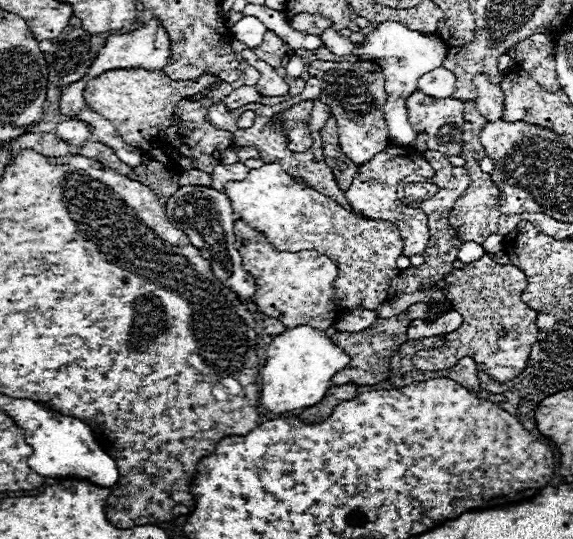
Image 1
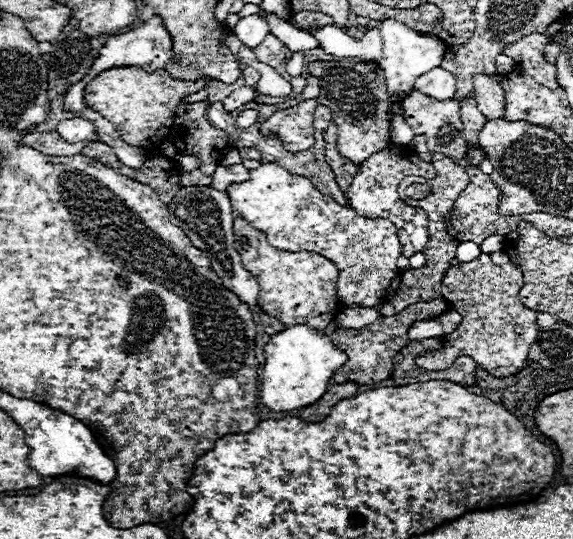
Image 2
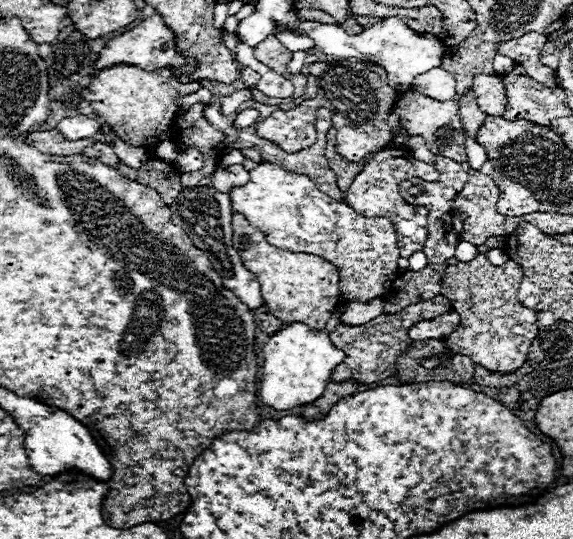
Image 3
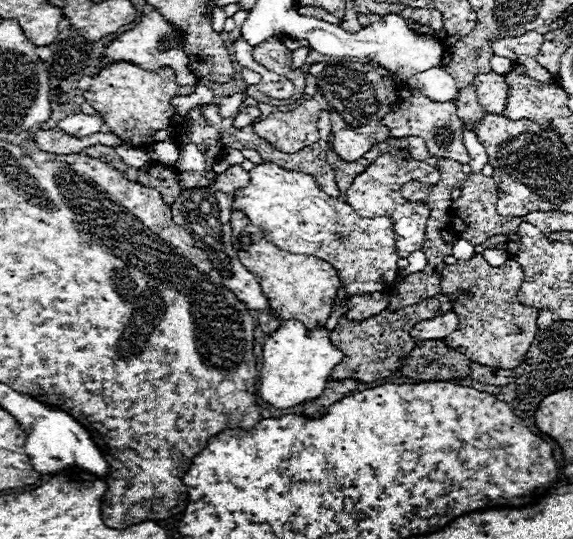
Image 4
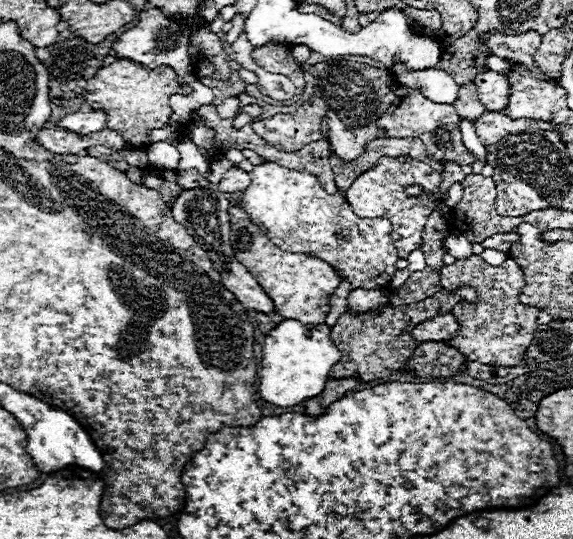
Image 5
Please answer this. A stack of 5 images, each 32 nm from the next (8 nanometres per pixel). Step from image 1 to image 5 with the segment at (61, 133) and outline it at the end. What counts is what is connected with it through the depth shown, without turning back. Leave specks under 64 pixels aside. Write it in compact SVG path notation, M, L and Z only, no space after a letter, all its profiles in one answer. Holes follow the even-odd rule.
M92 110L92 112L72 112L68 116L64 116L58 122L60 128L76 132L76 134L92 134L92 132L100 132L106 128L106 114L100 110Z

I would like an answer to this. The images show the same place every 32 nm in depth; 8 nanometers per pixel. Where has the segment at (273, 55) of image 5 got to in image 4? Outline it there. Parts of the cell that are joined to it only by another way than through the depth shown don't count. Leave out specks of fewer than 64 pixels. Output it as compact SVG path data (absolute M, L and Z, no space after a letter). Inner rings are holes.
M268 38L268 42L262 42L260 46L254 46L254 60L262 66L266 66L268 70L274 70L276 74L282 74L286 76L288 80L294 82L294 88L296 88L296 94L286 102L286 104L292 104L296 102L298 98L302 98L304 94L304 88L306 88L306 76L302 70L294 72L290 68L290 62L292 62L292 52L276 38Z

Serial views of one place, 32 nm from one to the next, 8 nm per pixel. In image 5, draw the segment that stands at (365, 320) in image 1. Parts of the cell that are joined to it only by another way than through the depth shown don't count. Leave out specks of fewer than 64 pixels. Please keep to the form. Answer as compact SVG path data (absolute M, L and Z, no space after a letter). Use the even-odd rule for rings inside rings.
M358 288L350 292L350 312L362 314L370 310L379 310L389 302L388 296L382 290Z

